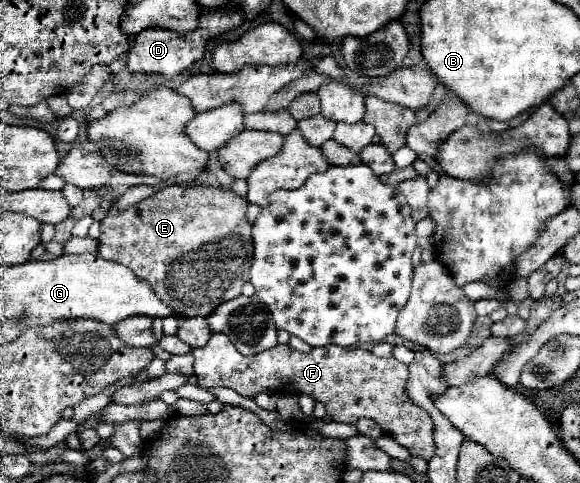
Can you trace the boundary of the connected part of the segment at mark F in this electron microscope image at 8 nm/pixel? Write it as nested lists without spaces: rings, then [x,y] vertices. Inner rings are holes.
[[[211,334],[207,346],[195,348],[195,376],[201,388],[227,386],[245,398],[255,398],[261,392],[271,394],[307,394],[321,402],[327,416],[335,422],[357,424],[359,418],[373,418],[383,434],[405,446],[413,456],[431,460],[435,456],[431,416],[415,406],[405,394],[407,366],[395,358],[377,358],[369,350],[345,346],[315,346],[311,352],[297,352],[277,344],[267,352],[243,356],[225,334]]]

